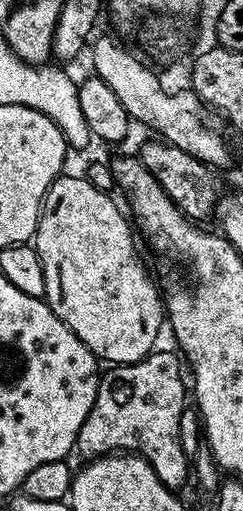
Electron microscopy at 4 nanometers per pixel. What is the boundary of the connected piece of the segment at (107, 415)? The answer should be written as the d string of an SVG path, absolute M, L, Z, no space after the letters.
M159 350L146 355L140 362L116 364L101 373L96 399L78 432L74 450L84 460L107 456L113 452L139 454L152 465L158 480L162 480L168 490L180 492L188 478L190 482L190 456L180 443L180 417L186 405L184 378L180 375L181 359L176 359L168 350Z

